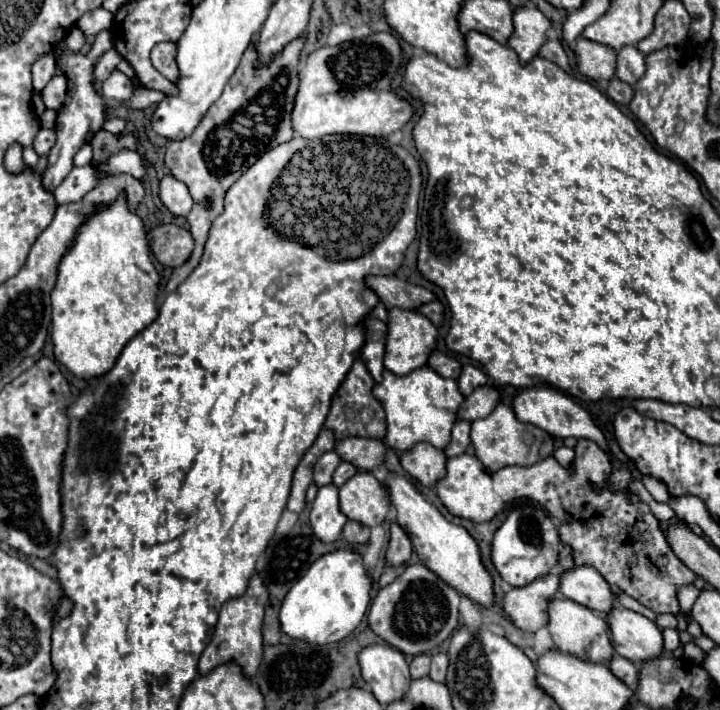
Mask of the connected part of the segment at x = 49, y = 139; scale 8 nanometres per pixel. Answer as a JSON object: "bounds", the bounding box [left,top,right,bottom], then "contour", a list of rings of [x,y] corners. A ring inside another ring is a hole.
{"bounds":[34,129,56,155],"contour":[[[40,129],[40,133],[38,133],[36,139],[34,139],[34,149],[36,149],[36,153],[38,153],[38,155],[46,155],[46,153],[52,149],[54,141],[56,141],[54,129]]]}

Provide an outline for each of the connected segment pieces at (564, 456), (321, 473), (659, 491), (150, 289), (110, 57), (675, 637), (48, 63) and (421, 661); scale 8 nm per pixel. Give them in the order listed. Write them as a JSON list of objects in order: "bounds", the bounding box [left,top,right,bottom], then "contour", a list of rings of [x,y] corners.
[{"bounds":[554,447,574,467],"contour":[[[558,447],[558,449],[554,451],[554,459],[556,459],[562,467],[568,467],[568,465],[572,463],[572,459],[574,459],[574,451],[572,451],[570,447]]]},{"bounds":[314,451,340,487],"contour":[[[336,451],[324,453],[324,455],[318,459],[318,463],[314,465],[314,483],[316,483],[318,487],[332,483],[332,475],[334,475],[338,463],[340,463],[340,455],[338,455]]]},{"bounds":[642,475,671,503],"contour":[[[647,475],[642,476],[642,483],[656,501],[668,503],[671,499],[666,485],[661,481]]]},{"bounds":[52,197,160,381],"contour":[[[120,197],[114,205],[96,211],[84,227],[80,227],[72,249],[64,255],[58,267],[58,283],[52,291],[54,357],[80,379],[88,381],[106,375],[116,365],[124,345],[148,327],[152,319],[156,319],[158,285],[160,275],[150,259],[144,223],[136,213],[128,211],[124,197]]]},{"bounds":[94,49,122,83],"contour":[[[110,49],[106,51],[100,61],[96,63],[96,69],[94,69],[94,83],[102,83],[114,69],[116,69],[116,61],[122,61],[120,53],[116,49]]]},{"bounds":[662,629,682,653],"contour":[[[664,629],[662,635],[664,635],[664,649],[666,649],[668,653],[676,651],[676,649],[682,645],[682,643],[680,643],[680,635],[678,635],[676,629]]]},{"bounds":[32,51,56,91],"contour":[[[48,51],[38,57],[38,61],[32,65],[32,81],[34,81],[34,91],[42,91],[46,83],[54,77],[56,73],[56,57],[54,51]]]},{"bounds":[410,655,430,679],"contour":[[[416,655],[410,663],[410,675],[412,679],[420,679],[426,677],[430,671],[430,657],[428,655]]]}]

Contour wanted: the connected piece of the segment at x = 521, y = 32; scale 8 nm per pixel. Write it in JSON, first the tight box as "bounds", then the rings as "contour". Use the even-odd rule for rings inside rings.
{"bounds":[508,5,550,65],"contour":[[[532,5],[514,11],[514,35],[510,37],[508,47],[518,53],[522,65],[530,63],[538,55],[540,47],[548,41],[546,31],[550,27],[550,21]]]}

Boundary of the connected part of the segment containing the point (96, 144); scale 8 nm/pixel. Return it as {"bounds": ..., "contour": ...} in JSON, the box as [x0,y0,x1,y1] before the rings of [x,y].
{"bounds":[90,131,138,165],"contour":[[[98,131],[92,137],[90,145],[92,145],[92,151],[94,151],[92,165],[102,165],[122,149],[134,151],[136,145],[138,145],[138,139],[132,133],[118,133],[116,135],[116,133],[108,133],[108,131]]]}

